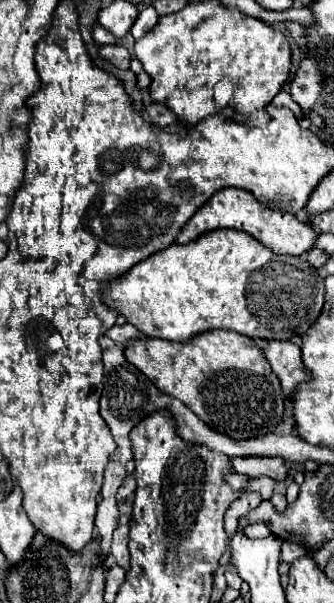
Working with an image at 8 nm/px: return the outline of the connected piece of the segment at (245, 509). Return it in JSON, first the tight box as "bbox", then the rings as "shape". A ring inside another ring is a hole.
{"bbox":[224,493,262,540],"shape":[[[254,493],[250,495],[243,495],[242,497],[235,500],[229,509],[226,511],[224,515],[224,524],[225,524],[225,531],[228,537],[228,540],[231,539],[233,536],[233,533],[235,533],[236,528],[238,526],[238,519],[241,516],[247,515],[251,510],[255,509],[256,507],[253,506],[253,503],[256,503],[257,496],[260,497],[260,501],[262,501],[262,498],[259,493]]]}

